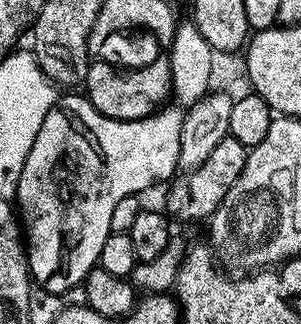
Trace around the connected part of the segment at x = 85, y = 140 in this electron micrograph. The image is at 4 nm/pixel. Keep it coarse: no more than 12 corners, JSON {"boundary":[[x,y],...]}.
{"boundary":[[86,95],[45,114],[17,186],[32,281],[70,294],[121,198],[176,175],[184,109]]}

